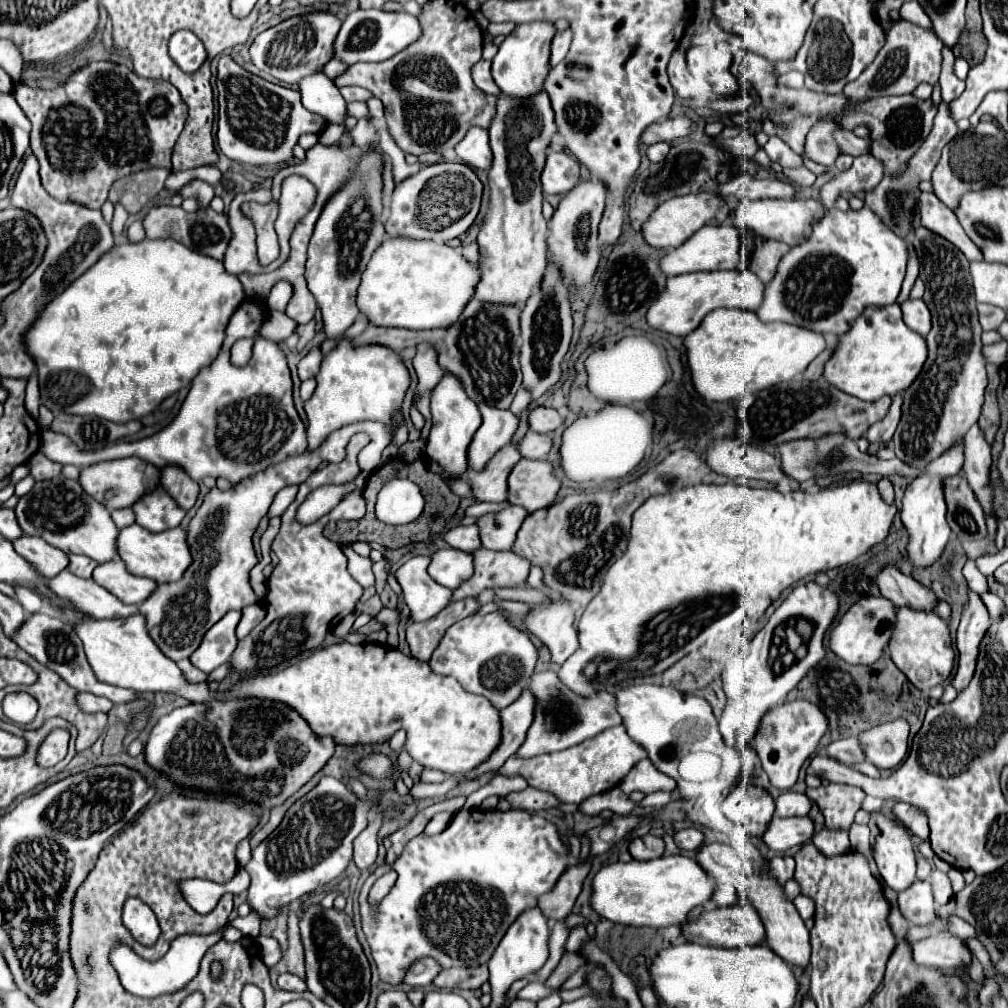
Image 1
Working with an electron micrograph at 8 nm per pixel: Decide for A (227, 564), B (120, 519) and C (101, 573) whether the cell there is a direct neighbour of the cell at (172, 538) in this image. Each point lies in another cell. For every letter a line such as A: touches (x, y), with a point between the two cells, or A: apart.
A: touches (187, 567)
B: touches (127, 525)
C: touches (135, 574)

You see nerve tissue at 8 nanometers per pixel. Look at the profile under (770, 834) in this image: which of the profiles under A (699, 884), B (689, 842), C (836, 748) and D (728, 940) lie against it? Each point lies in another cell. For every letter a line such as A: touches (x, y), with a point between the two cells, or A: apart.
A: apart
B: apart
C: apart
D: apart

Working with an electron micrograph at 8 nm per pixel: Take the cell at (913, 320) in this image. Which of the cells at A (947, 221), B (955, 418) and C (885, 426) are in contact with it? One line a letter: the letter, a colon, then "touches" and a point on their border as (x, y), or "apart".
A: apart
B: touches (930, 316)
C: apart

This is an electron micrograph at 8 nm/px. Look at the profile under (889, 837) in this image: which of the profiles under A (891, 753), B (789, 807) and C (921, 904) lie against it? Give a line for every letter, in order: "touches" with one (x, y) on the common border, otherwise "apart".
A: apart
B: apart
C: touches (907, 887)

